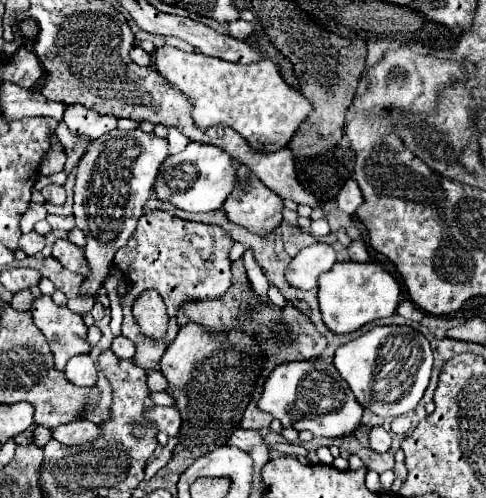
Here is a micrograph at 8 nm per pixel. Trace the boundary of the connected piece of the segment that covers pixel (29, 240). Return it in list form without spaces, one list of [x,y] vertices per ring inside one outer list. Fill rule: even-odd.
[[[35,230],[29,232],[29,234],[23,234],[19,238],[19,248],[25,250],[29,256],[35,256],[35,254],[39,254],[45,248],[45,236],[37,234]]]

